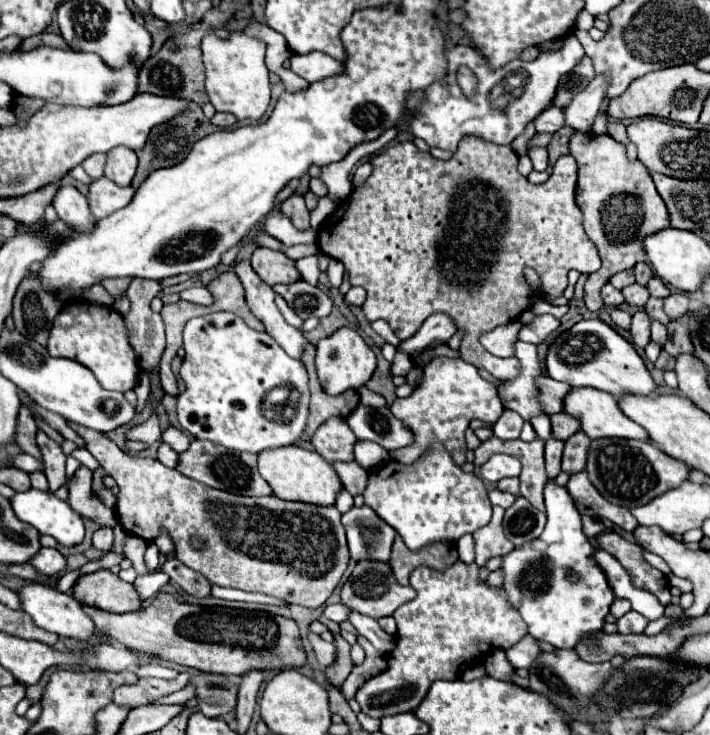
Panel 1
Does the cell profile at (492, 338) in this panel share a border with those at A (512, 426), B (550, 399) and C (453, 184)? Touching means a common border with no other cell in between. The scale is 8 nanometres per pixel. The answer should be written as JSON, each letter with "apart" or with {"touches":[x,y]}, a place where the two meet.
{"A":"apart","B":"apart","C":{"touches":[489,351]}}

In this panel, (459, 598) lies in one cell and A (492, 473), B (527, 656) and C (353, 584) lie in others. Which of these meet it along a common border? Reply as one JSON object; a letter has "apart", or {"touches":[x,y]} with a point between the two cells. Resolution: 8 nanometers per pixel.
{"A":"apart","B":{"touches":[516,642]},"C":{"touches":[408,600]}}

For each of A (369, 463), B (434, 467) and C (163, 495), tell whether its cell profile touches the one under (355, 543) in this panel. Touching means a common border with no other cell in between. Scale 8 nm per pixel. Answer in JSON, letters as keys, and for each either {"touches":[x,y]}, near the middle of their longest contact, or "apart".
{"A":"apart","B":{"touches":[381,518]},"C":{"touches":[345,536]}}

